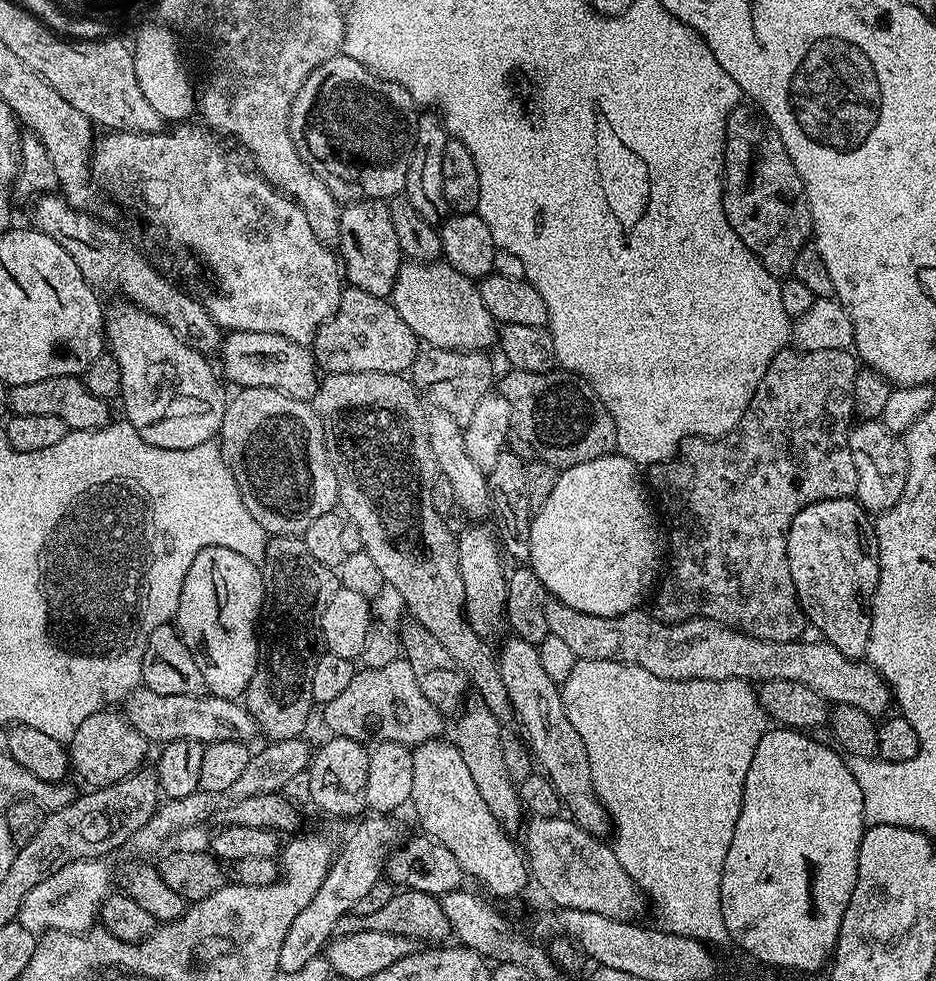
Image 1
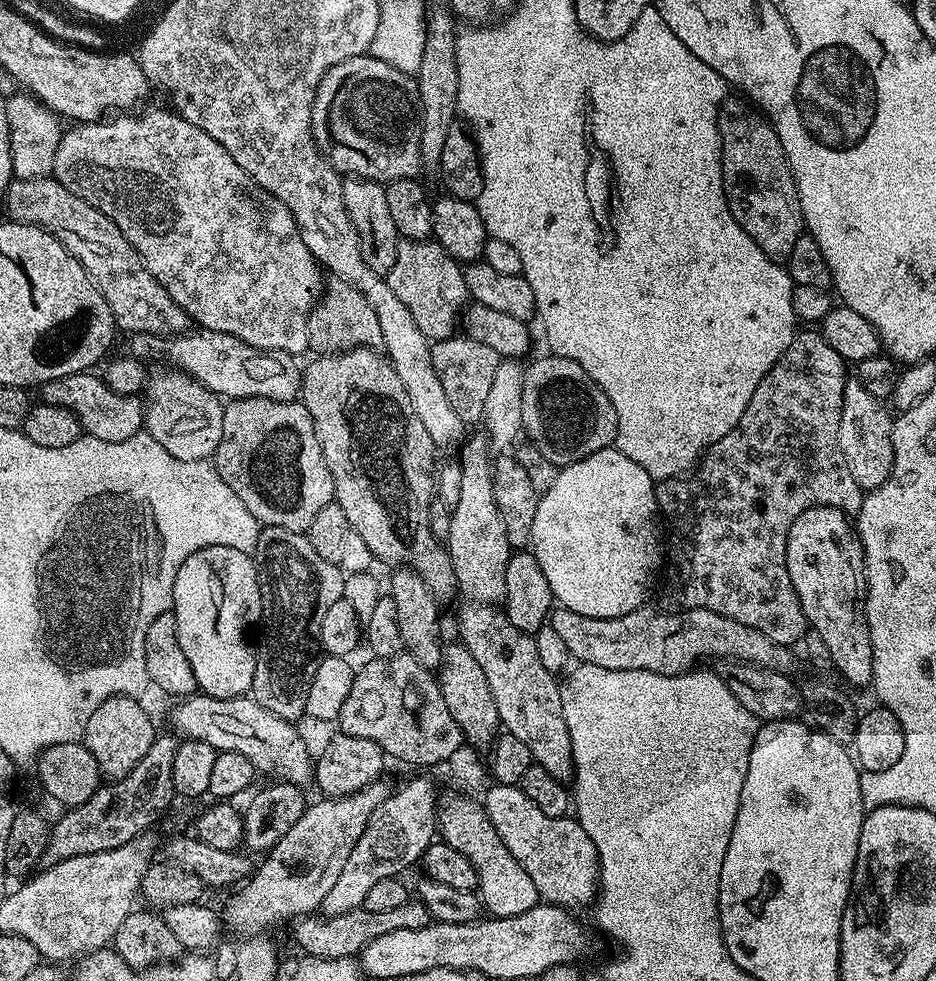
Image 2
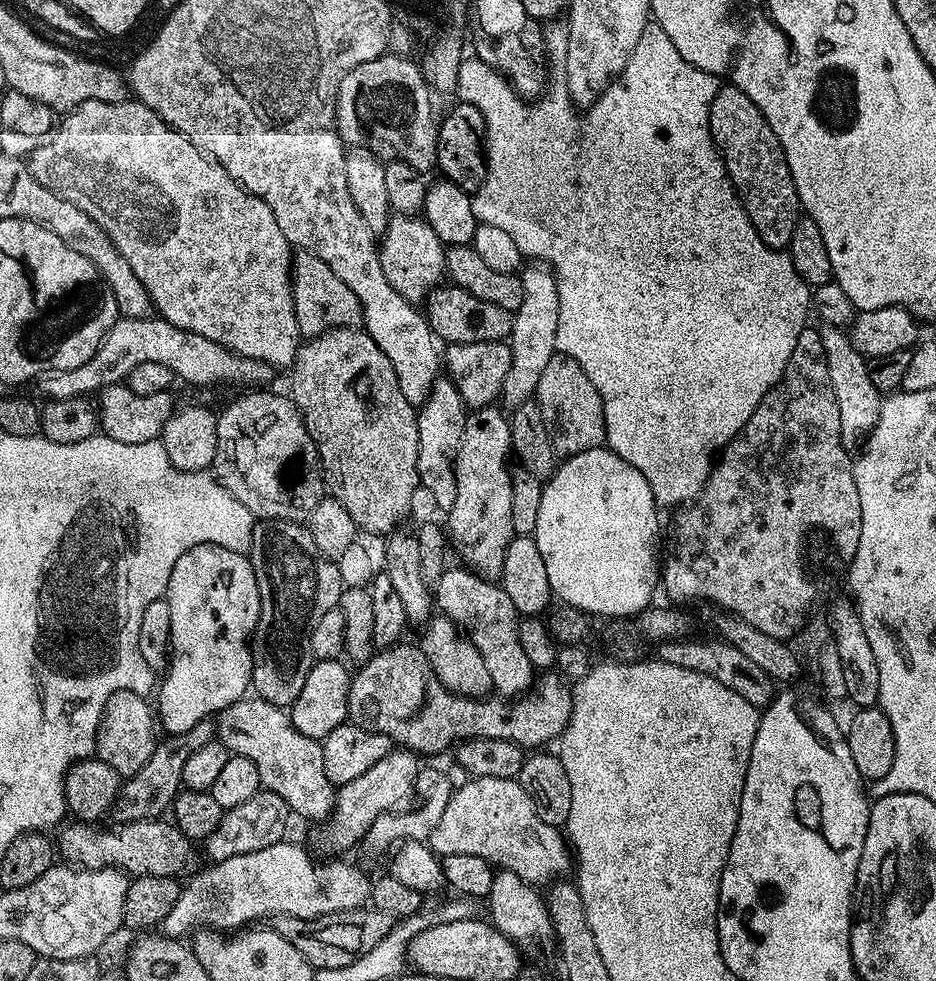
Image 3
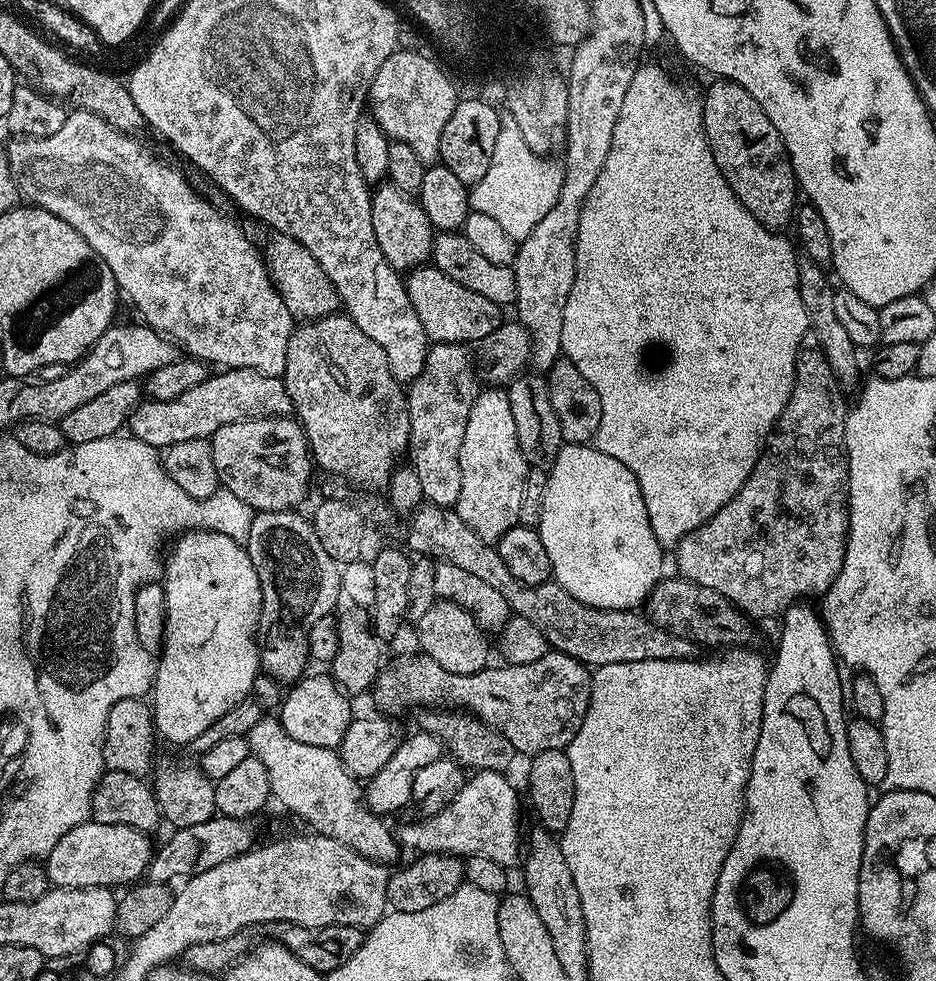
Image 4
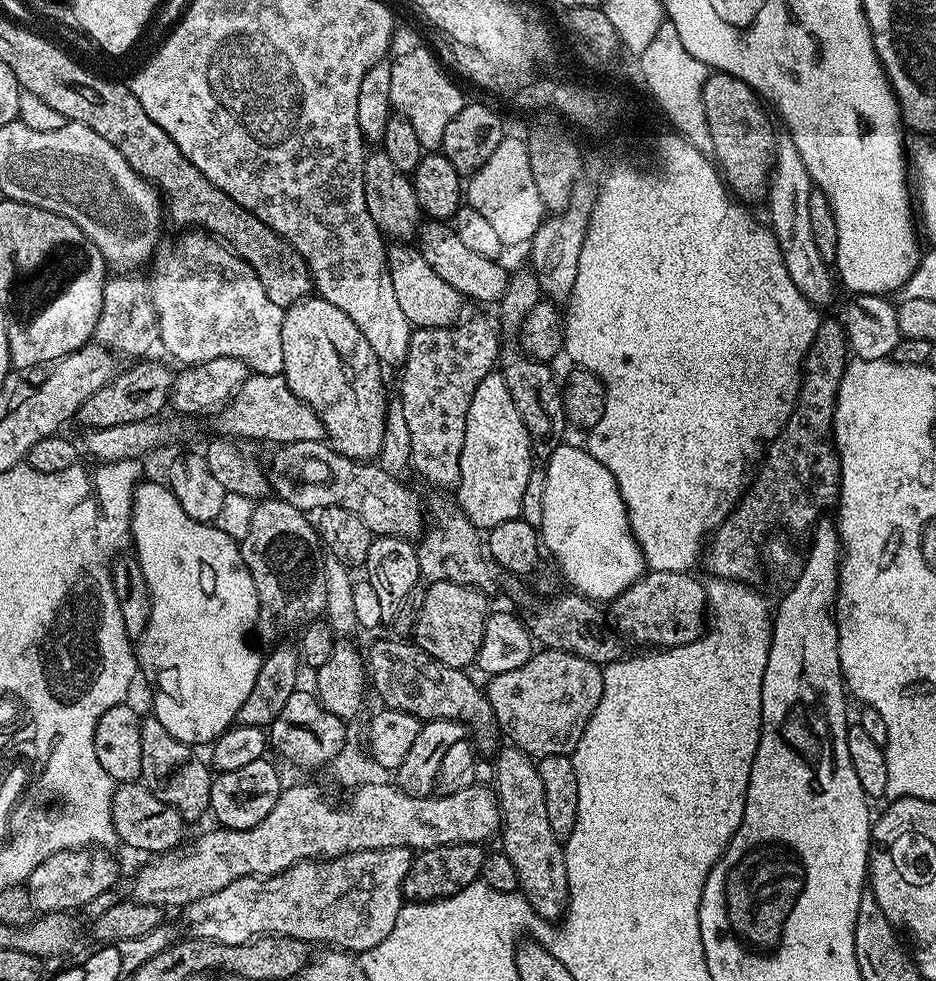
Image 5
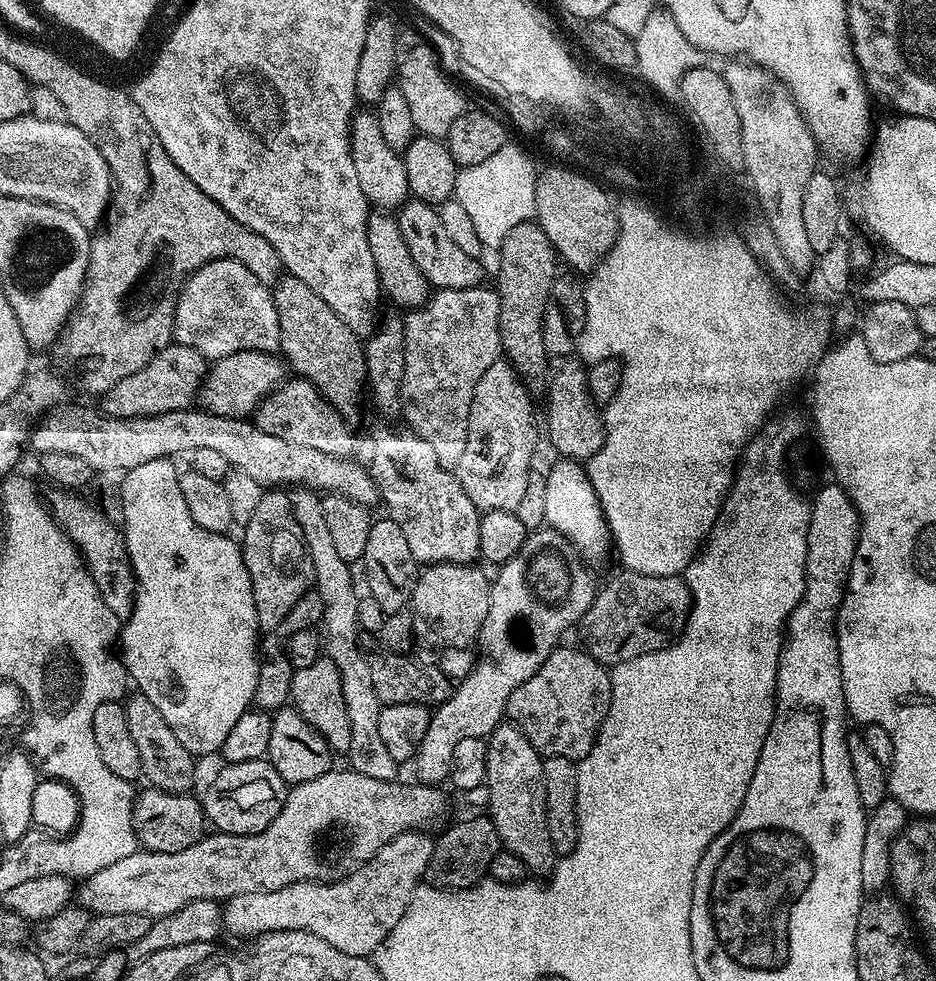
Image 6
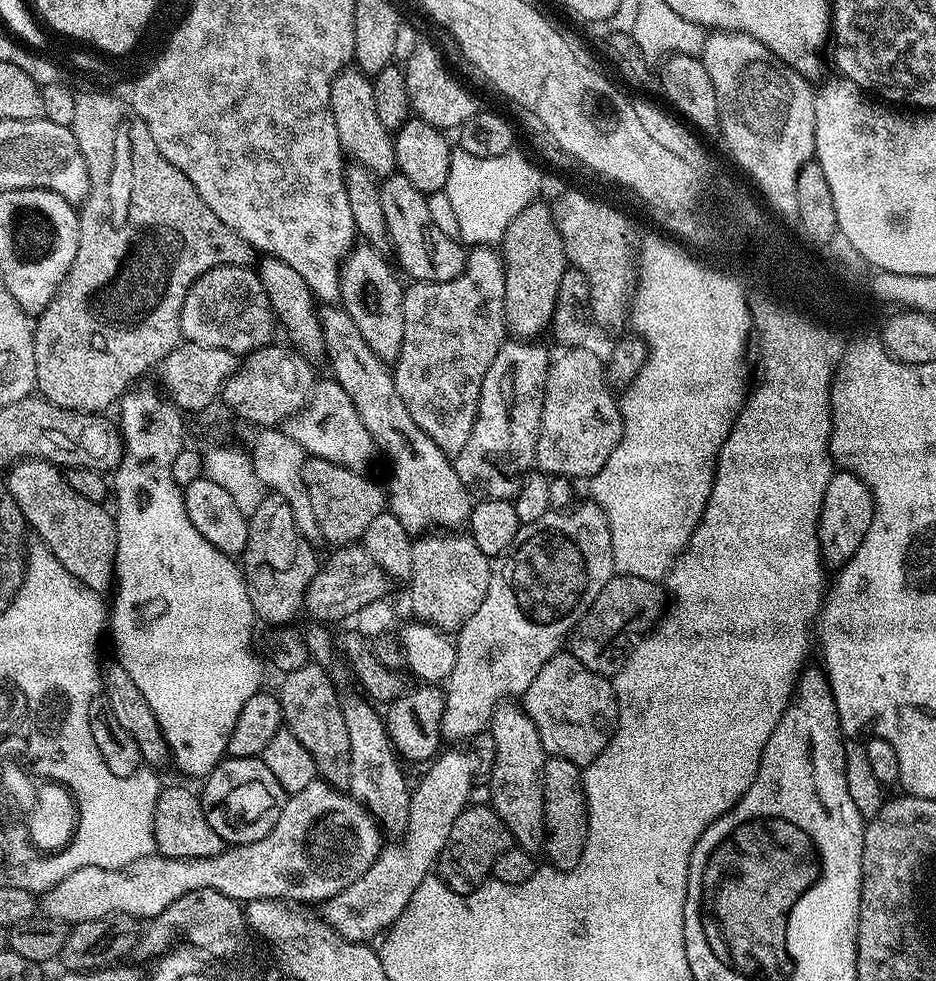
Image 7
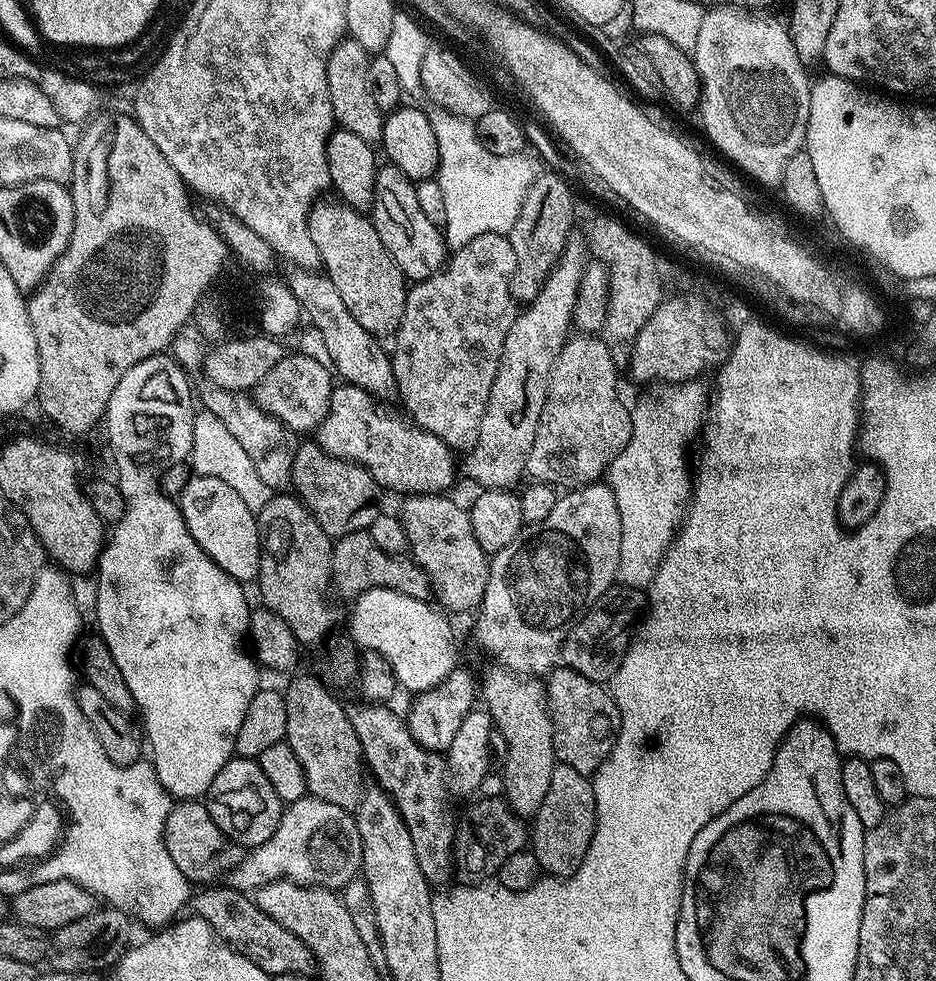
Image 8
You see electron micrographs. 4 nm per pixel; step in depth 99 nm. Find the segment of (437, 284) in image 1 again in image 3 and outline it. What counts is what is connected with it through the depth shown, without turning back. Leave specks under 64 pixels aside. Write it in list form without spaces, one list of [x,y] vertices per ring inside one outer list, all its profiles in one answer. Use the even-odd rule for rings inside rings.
[[[420,216],[388,217],[388,229],[382,233],[382,243],[379,245],[380,261],[382,262],[382,274],[386,274],[386,282],[402,294],[414,305],[427,301],[428,295],[445,279],[444,254],[446,246],[430,230],[427,220]]]

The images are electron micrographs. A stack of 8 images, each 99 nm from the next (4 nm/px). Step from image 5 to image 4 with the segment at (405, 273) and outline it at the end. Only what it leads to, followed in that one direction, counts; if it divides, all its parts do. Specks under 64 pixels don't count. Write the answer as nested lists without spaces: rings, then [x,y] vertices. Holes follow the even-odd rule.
[[[421,266],[412,269],[407,273],[406,287],[410,306],[414,306],[422,330],[426,330],[429,341],[437,344],[475,345],[494,334],[502,322],[501,305],[490,302],[490,298],[482,298],[482,294],[474,294],[474,290],[466,290],[466,286],[458,286],[458,282],[446,278],[446,274],[437,268]]]

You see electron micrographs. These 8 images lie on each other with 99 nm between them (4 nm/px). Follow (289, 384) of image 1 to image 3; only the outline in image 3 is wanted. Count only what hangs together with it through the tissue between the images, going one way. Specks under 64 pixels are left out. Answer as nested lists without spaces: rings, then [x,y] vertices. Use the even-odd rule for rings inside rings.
[[[153,314],[146,318],[117,318],[114,326],[110,326],[106,338],[102,338],[90,362],[82,362],[82,366],[74,366],[74,370],[45,372],[39,377],[38,385],[40,384],[48,400],[69,400],[75,396],[88,398],[111,384],[127,381],[130,370],[134,370],[134,366],[139,366],[142,362],[158,362],[162,366],[170,366],[173,377],[180,379],[181,376],[186,383],[197,384],[200,388],[207,384],[264,386],[274,376],[274,369],[268,364],[240,356],[218,342],[210,342],[210,338],[202,338],[202,334],[182,330]]]

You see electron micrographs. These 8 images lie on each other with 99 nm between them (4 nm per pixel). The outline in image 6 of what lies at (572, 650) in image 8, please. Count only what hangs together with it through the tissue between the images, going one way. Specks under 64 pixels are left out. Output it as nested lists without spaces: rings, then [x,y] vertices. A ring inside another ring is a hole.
[[[620,570],[605,588],[603,585],[597,591],[594,602],[578,625],[578,632],[584,635],[583,651],[605,666],[657,652],[679,636],[691,609],[692,595],[687,579]]]

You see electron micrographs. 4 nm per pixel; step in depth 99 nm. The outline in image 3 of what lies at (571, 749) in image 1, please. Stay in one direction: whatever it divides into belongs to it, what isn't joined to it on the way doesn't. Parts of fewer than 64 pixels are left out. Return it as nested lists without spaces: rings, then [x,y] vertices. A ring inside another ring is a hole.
[[[452,566],[442,573],[434,584],[435,607],[447,620],[453,620],[460,627],[474,646],[478,646],[478,654],[482,654],[482,662],[486,662],[493,689],[504,698],[522,696],[532,687],[538,672],[530,662],[530,654],[526,654],[526,646],[522,646],[520,620],[514,602],[510,602],[506,590],[499,583],[464,568]]]

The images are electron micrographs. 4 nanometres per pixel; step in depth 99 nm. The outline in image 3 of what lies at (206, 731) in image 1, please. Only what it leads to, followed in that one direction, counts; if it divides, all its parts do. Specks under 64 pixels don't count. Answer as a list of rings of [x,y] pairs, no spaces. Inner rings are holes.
[[[245,698],[231,704],[225,712],[219,713],[215,726],[220,743],[228,747],[229,753],[250,758],[250,762],[254,762],[258,770],[261,785],[278,794],[292,814],[297,817],[300,815],[304,820],[317,822],[323,822],[331,816],[336,801],[336,788],[330,782],[330,778],[326,778],[326,766],[322,766],[322,743],[299,732],[285,709],[259,698]]]

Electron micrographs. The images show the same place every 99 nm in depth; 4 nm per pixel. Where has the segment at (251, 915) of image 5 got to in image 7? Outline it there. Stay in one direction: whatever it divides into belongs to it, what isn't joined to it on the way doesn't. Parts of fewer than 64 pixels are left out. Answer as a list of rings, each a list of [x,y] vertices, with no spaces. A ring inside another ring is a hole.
[[[452,746],[447,750],[441,751],[427,765],[424,777],[420,781],[415,781],[414,787],[410,792],[410,806],[408,807],[408,824],[402,833],[404,841],[401,844],[392,844],[381,847],[380,853],[376,856],[376,861],[358,878],[358,882],[350,882],[346,890],[334,894],[329,900],[323,901],[322,918],[335,932],[342,934],[342,938],[347,940],[359,940],[361,942],[372,942],[381,934],[387,933],[388,929],[395,924],[396,920],[406,910],[414,890],[418,890],[418,882],[426,878],[433,871],[434,865],[439,861],[440,852],[446,846],[446,838],[450,838],[450,826],[462,814],[462,810],[467,808],[472,796],[472,784],[476,780],[476,767],[472,764],[471,755],[467,751],[459,752],[459,747]]]

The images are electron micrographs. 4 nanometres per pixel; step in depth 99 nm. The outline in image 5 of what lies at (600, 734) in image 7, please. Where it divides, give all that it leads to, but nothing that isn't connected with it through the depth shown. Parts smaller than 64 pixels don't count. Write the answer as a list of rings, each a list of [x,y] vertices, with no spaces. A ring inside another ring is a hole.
[[[553,648],[533,651],[532,657],[522,666],[518,666],[518,670],[506,670],[506,674],[491,677],[487,683],[486,695],[494,710],[497,729],[503,735],[505,732],[515,747],[521,748],[527,756],[533,758],[571,756],[586,730],[586,722],[590,722],[604,693],[604,674],[601,665],[586,658],[578,658],[578,654]]]

